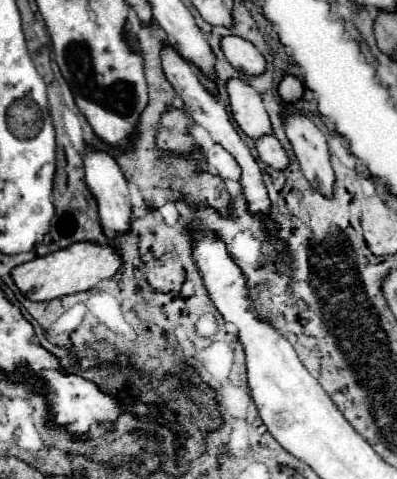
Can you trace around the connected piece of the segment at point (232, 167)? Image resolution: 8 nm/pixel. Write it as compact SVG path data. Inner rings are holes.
M212 145L212 149L206 151L206 161L208 161L210 171L214 171L216 175L220 175L224 181L226 181L226 179L240 181L240 177L242 177L240 165L238 165L236 159L234 159L226 149L222 149L220 145Z

